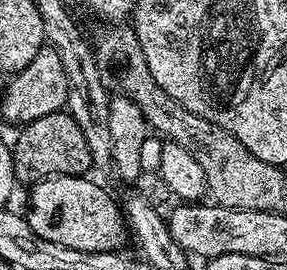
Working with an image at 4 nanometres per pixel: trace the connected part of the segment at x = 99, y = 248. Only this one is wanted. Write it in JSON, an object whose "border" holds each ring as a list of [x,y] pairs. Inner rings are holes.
{"border":[[[49,175],[31,184],[26,218],[30,229],[46,241],[82,249],[86,253],[120,251],[123,248],[126,219],[121,206],[104,187],[84,175]]]}

